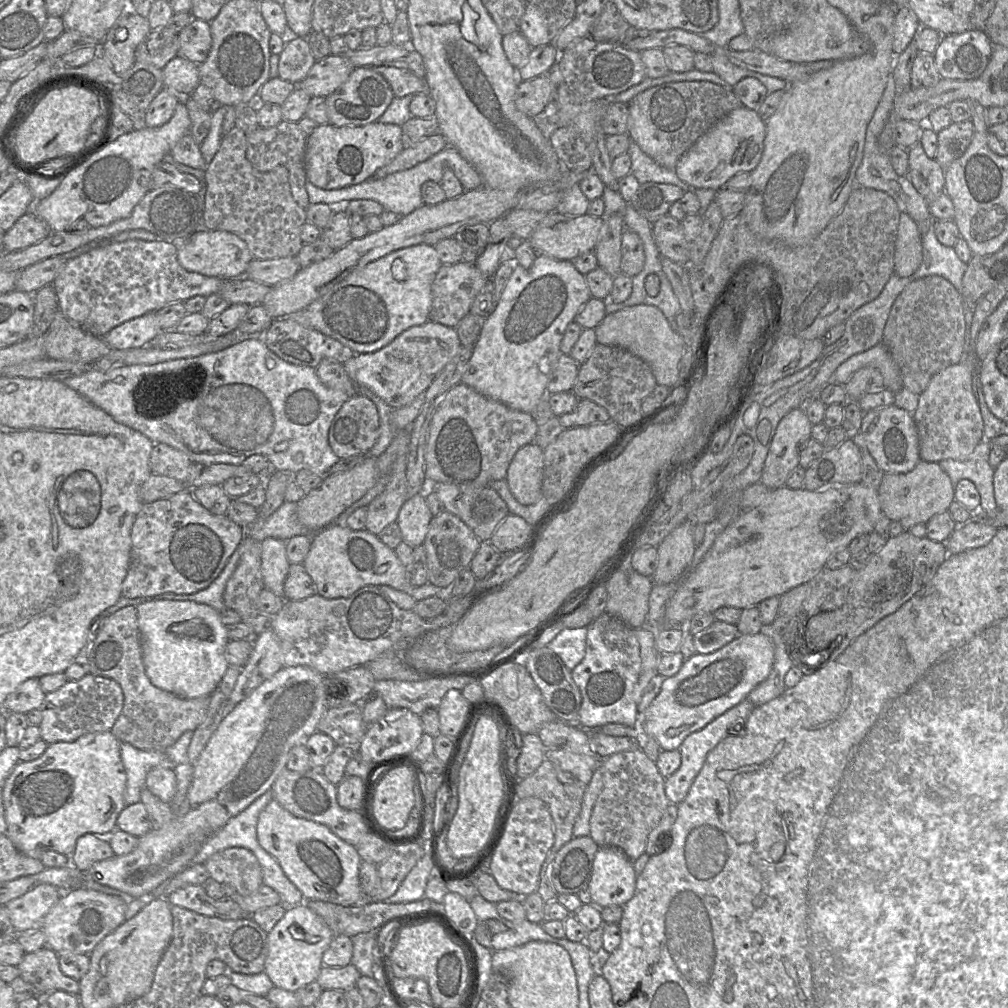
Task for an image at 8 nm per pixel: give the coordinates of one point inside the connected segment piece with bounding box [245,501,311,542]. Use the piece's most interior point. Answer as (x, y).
(283, 524)

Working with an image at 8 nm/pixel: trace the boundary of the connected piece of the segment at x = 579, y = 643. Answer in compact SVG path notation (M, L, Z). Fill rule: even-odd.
M587 626L564 628L548 646L572 671L584 658L586 652Z

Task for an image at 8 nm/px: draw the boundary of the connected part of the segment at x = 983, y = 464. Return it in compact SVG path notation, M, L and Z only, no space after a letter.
M982 439L966 460L945 459L938 462L950 477L954 488L962 479L968 479L976 486L980 494L978 512L983 516L976 520L990 520L998 510L993 486L995 469L989 464L991 449L990 440Z

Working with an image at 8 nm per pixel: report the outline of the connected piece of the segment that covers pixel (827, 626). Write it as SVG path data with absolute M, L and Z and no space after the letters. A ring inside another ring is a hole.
M821 612L807 622L805 642L810 653L827 649L838 636L838 622L834 622L828 612Z

